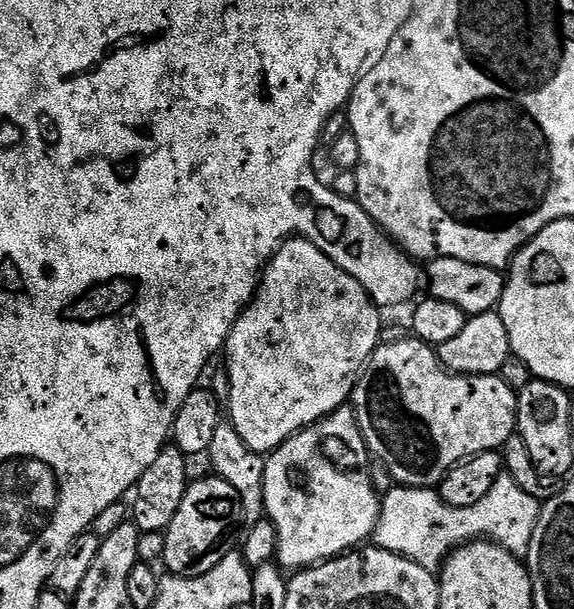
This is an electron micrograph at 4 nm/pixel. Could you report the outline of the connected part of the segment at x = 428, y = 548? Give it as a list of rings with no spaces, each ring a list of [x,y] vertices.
[[[509,473],[499,475],[498,480],[488,489],[488,493],[484,493],[484,497],[480,497],[480,501],[476,501],[476,505],[446,507],[443,510],[442,527],[418,527],[419,488],[403,487],[401,485],[394,485],[391,488],[391,491],[387,495],[383,494],[380,499],[378,520],[374,525],[372,536],[372,543],[375,547],[416,561],[424,569],[433,572],[437,572],[441,568],[442,564],[446,561],[446,556],[454,548],[476,539],[485,539],[491,543],[499,543],[501,547],[508,549],[513,555],[519,557],[524,557],[528,553],[530,542],[532,541],[532,533],[536,529],[540,501],[536,497],[532,497],[532,493],[524,493],[524,489],[520,489],[520,485],[516,485],[516,481]]]

